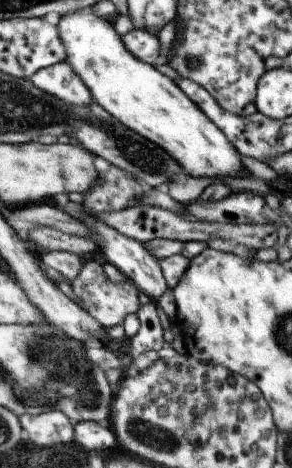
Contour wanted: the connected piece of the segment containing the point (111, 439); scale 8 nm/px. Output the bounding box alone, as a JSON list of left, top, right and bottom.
[73,421,116,451]

